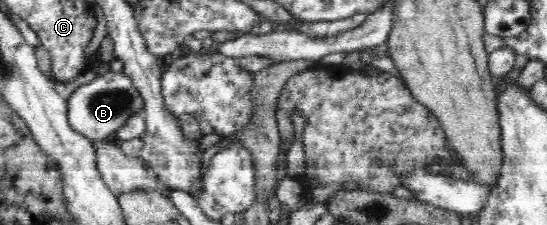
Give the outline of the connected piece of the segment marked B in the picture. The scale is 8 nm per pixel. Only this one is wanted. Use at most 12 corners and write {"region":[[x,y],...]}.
{"region":[[123,71],[75,89],[68,118],[75,132],[114,139],[143,97]]}

